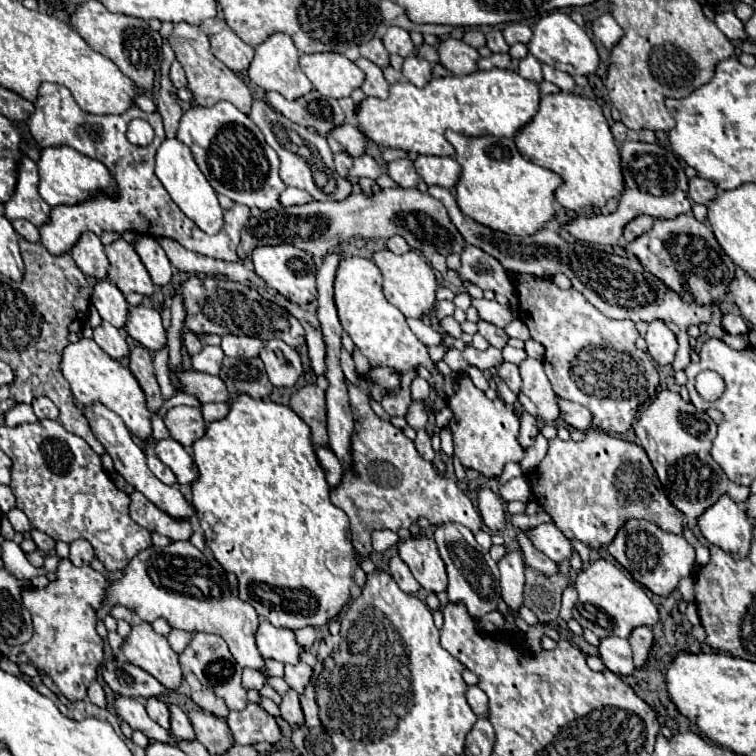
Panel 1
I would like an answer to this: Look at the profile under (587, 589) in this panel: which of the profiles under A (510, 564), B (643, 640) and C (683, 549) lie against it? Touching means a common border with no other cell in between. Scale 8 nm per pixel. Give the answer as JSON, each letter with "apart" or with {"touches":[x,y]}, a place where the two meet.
{"A":"apart","B":{"touches":[637,627]},"C":{"touches":[632,577]}}

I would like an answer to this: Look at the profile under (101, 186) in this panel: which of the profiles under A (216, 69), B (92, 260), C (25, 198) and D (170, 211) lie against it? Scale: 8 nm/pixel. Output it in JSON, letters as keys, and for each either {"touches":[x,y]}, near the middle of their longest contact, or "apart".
{"A":"apart","B":"apart","C":{"touches":[38,188]},"D":{"touches":[93,158]}}

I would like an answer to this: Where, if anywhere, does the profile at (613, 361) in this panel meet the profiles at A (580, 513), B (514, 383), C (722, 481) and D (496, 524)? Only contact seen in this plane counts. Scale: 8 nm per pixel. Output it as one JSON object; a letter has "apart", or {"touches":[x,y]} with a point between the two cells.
{"A":{"touches":[601,429]},"B":"apart","C":{"touches":[644,406]},"D":"apart"}

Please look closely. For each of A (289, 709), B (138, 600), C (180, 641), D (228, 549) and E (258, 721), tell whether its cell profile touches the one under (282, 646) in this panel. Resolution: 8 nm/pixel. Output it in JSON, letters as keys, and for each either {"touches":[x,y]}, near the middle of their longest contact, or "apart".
{"A":"apart","B":{"touches":[254,640]},"C":"apart","D":{"touches":[275,625]},"E":"apart"}

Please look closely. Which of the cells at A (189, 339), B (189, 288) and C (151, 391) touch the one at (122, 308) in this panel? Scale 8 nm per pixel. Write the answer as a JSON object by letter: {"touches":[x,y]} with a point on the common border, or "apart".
{"A":"apart","B":"apart","C":"apart"}

